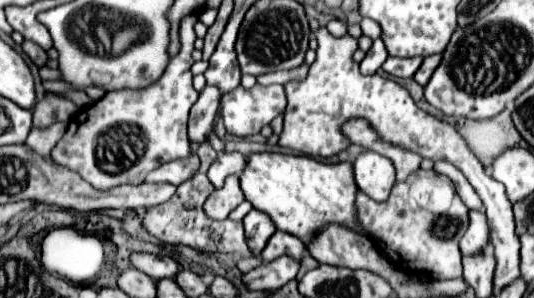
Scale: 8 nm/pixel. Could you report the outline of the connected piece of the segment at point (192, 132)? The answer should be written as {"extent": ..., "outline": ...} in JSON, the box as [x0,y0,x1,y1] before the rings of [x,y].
{"extent":[187,86,219,144],"outline":[[[205,86],[205,90],[199,94],[199,100],[189,114],[187,136],[191,144],[207,142],[207,136],[213,130],[213,118],[217,114],[217,108],[219,108],[219,90]]]}

